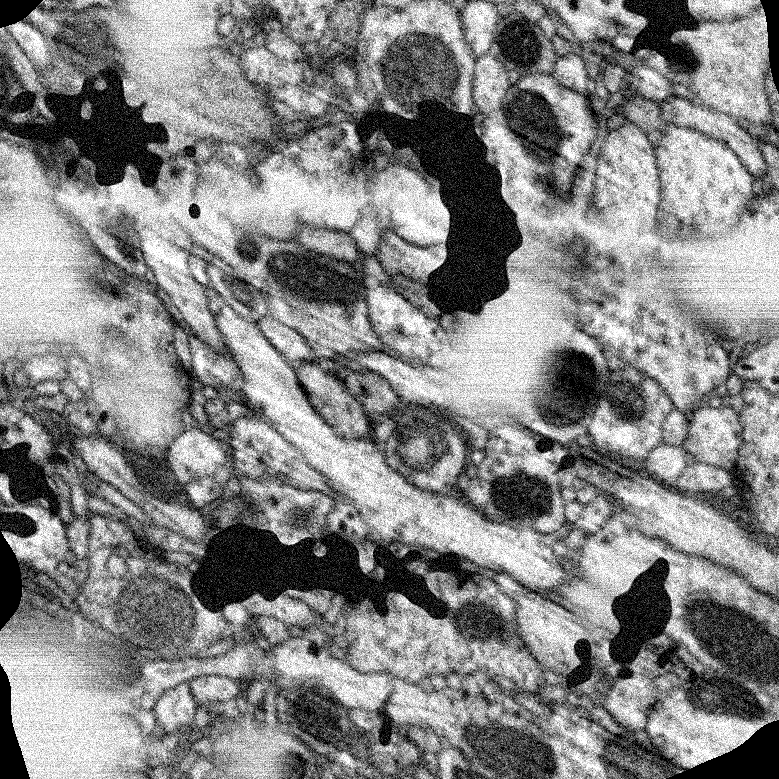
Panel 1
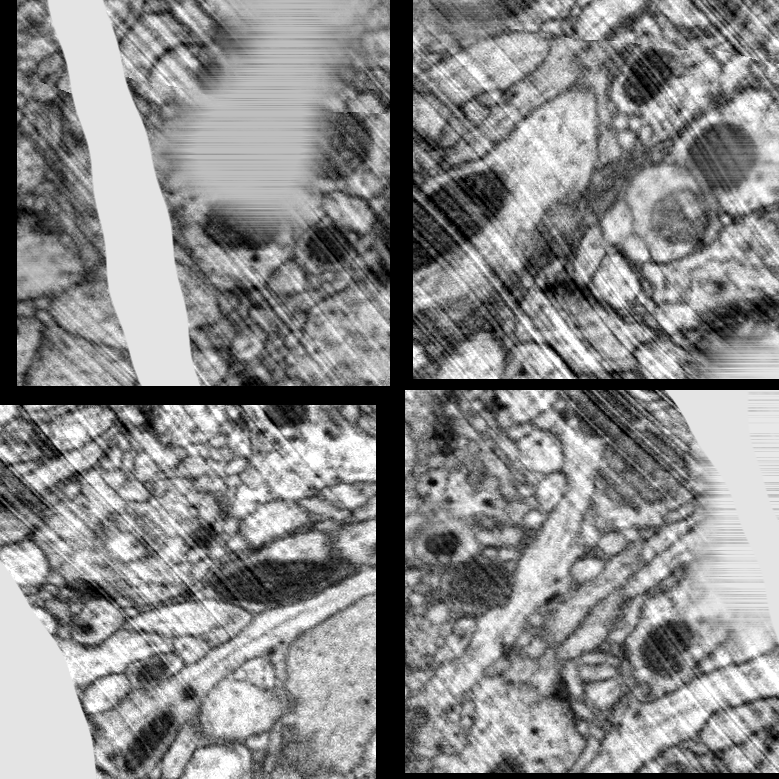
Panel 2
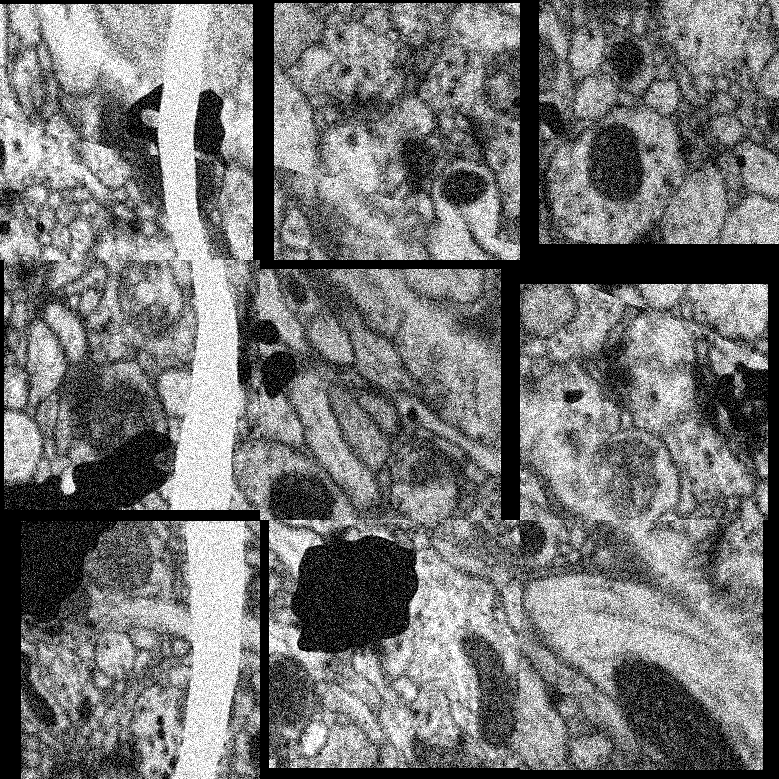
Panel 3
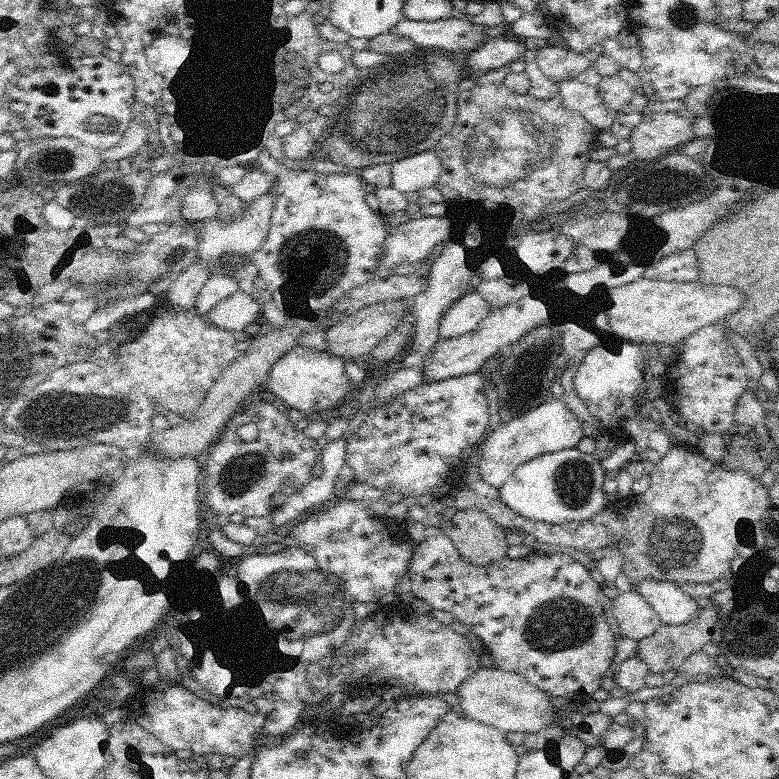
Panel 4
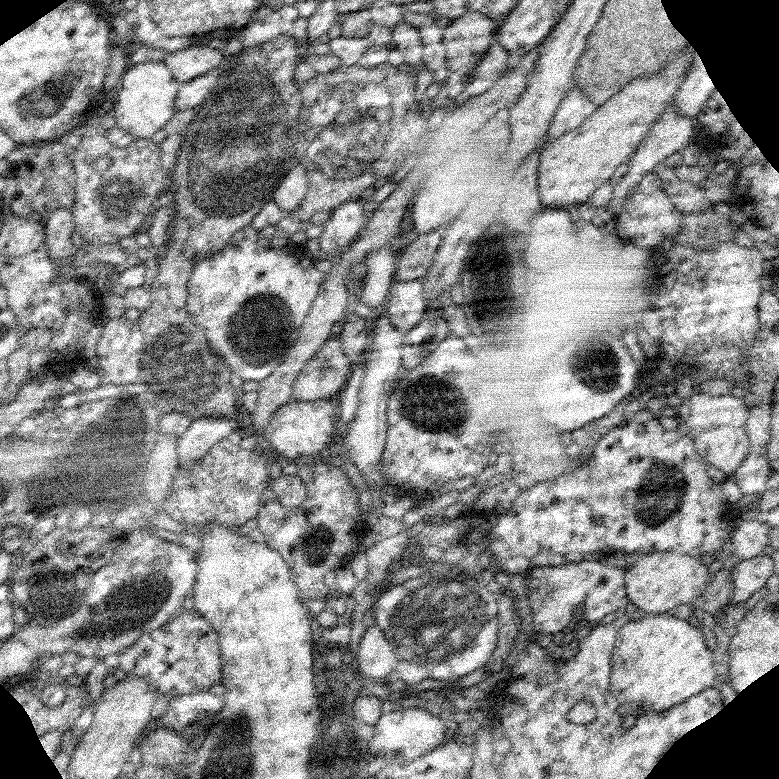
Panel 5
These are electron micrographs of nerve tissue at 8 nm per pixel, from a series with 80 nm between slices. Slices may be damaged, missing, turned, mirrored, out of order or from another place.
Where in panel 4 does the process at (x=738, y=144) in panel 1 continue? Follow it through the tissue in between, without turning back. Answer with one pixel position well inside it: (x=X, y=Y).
(x=538, y=770)

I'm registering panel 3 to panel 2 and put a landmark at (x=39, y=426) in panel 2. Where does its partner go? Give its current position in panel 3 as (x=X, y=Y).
(x=39, y=383)

